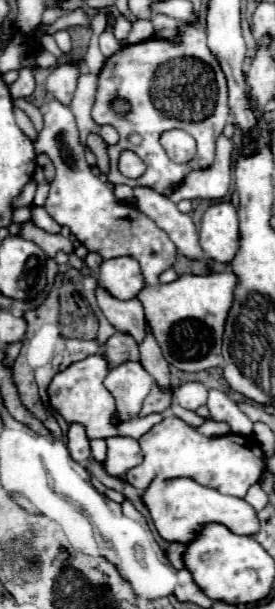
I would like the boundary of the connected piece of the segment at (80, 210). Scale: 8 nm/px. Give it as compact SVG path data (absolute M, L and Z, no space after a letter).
M57 99L47 101L45 127L35 141L35 153L47 153L57 169L51 181L45 211L59 223L71 229L71 233L89 249L101 253L105 259L129 255L141 263L147 285L155 285L161 271L169 269L175 261L177 249L163 229L159 229L147 215L133 205L123 205L115 199L113 191L95 177L85 161L85 147L79 143L79 131L71 109Z

